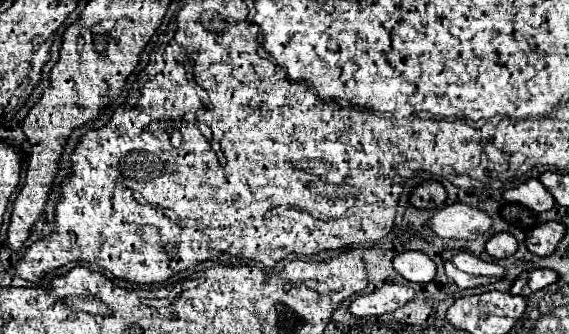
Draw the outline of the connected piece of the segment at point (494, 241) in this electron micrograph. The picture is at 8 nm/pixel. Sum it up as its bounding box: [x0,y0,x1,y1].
[486,233,518,259]

